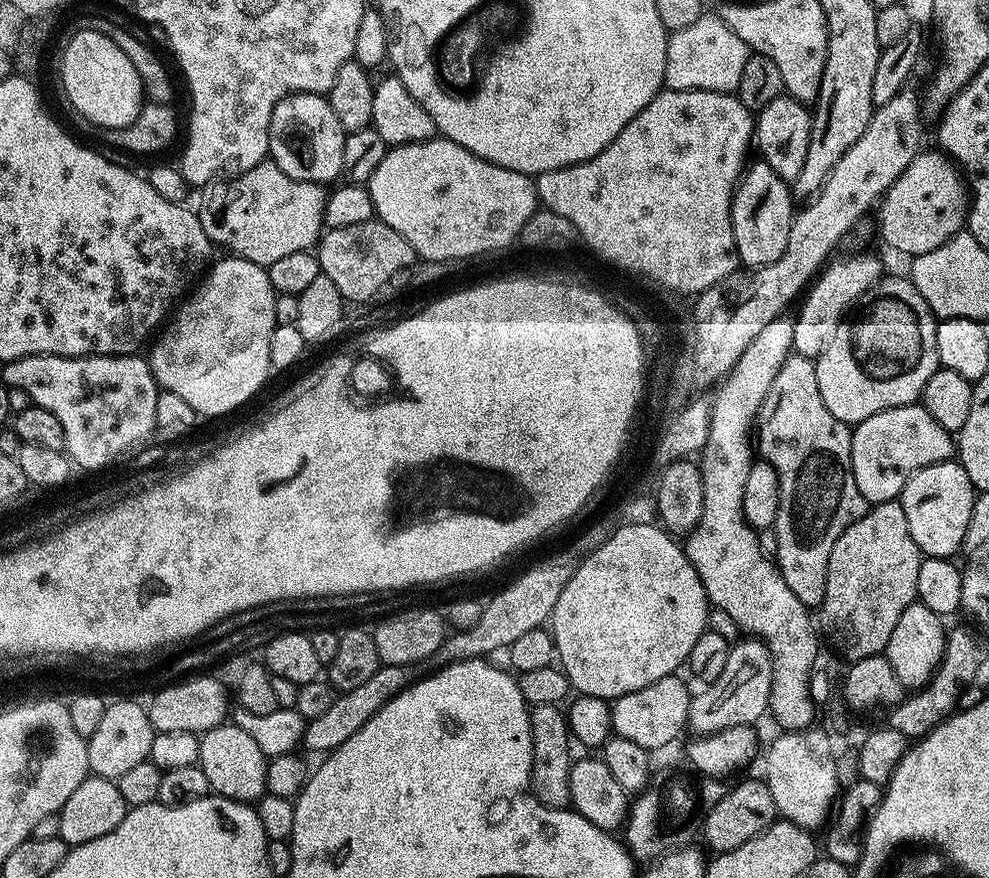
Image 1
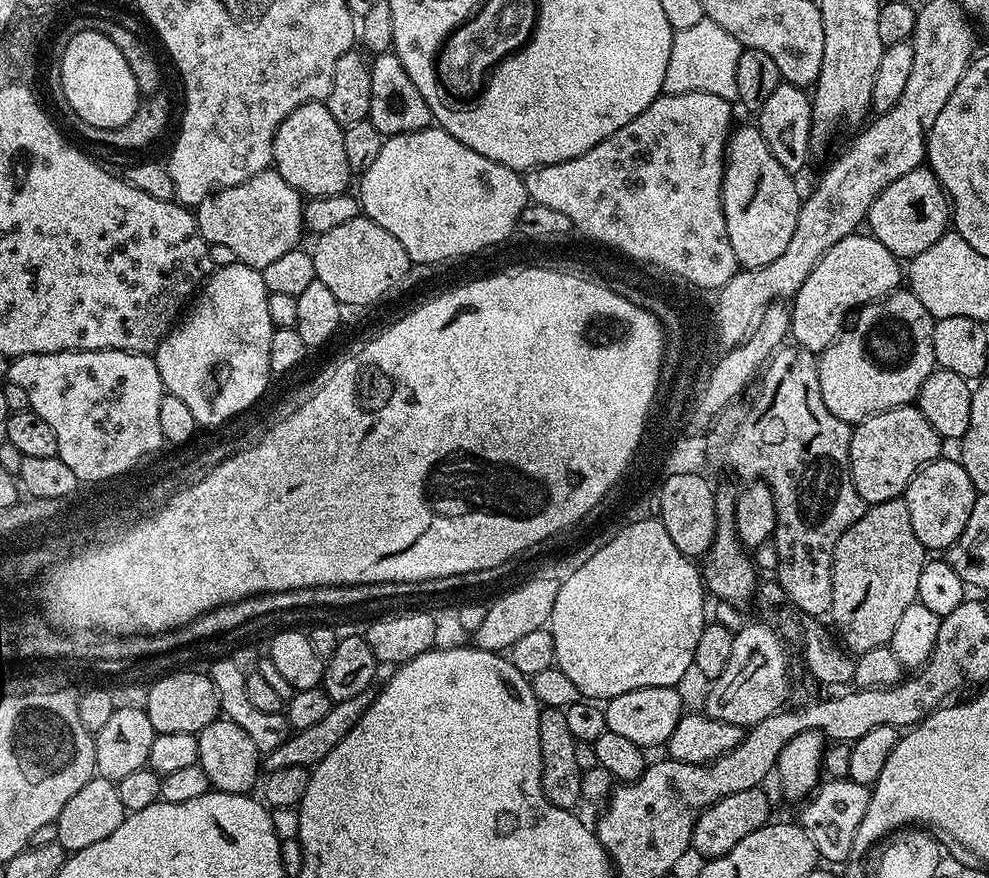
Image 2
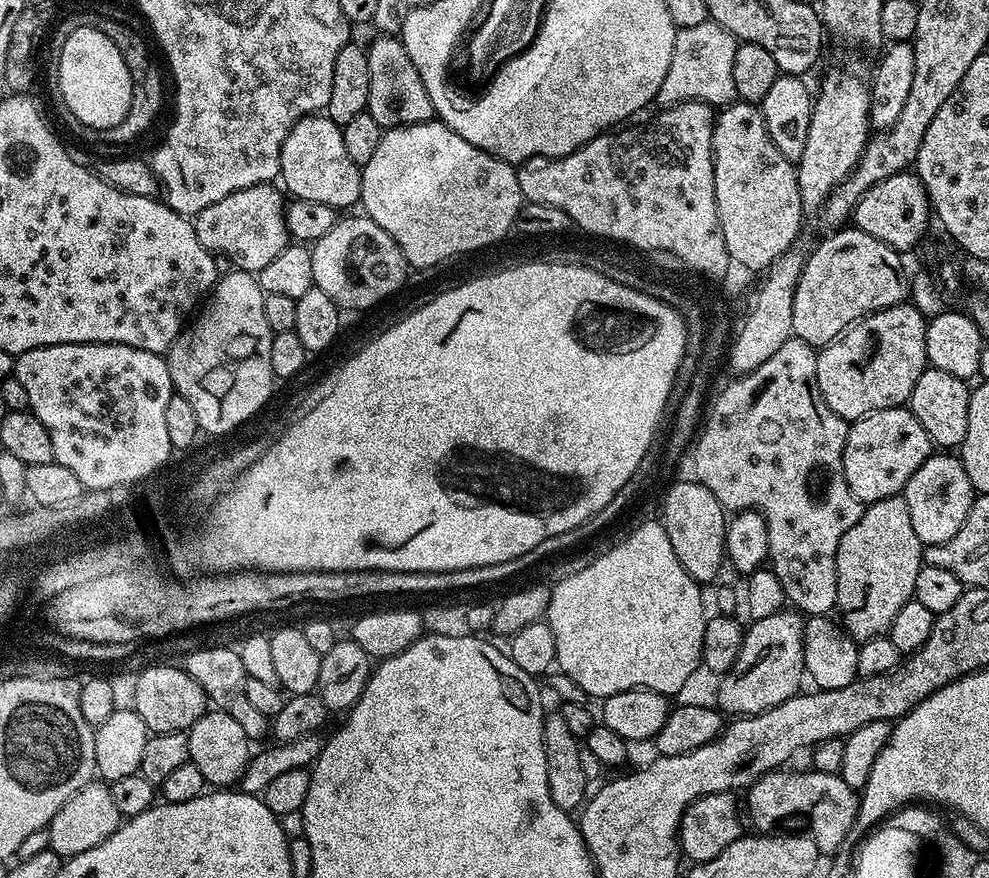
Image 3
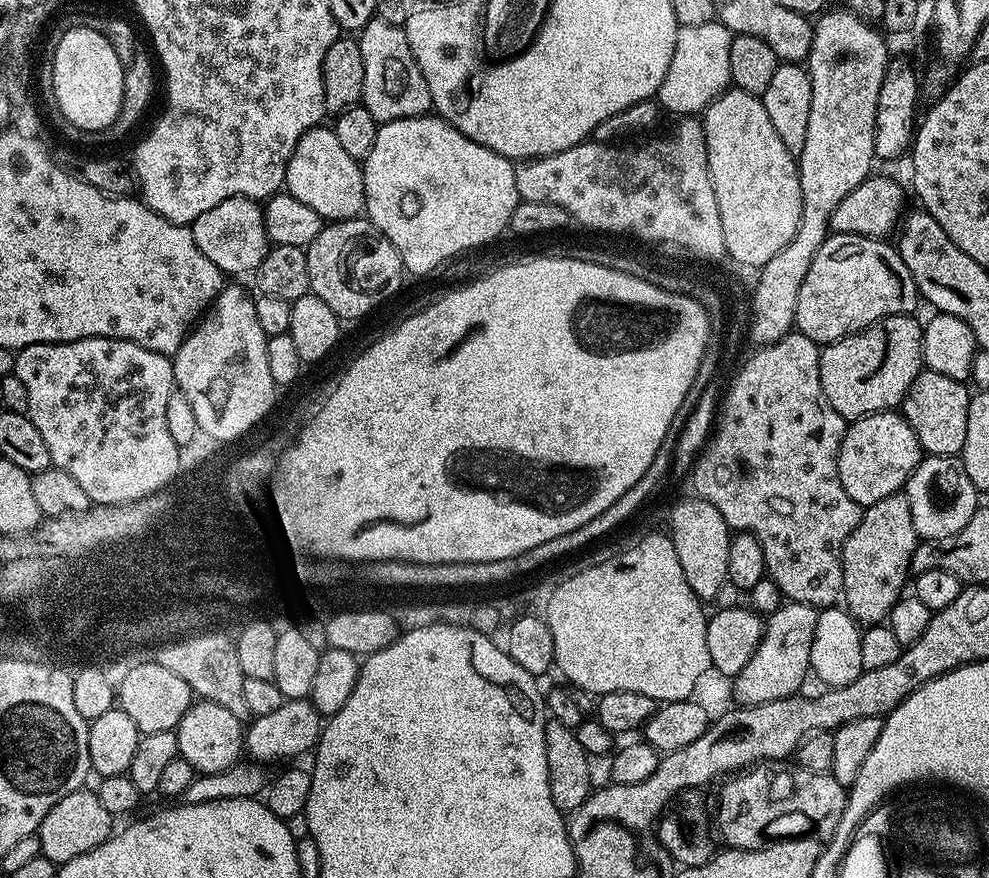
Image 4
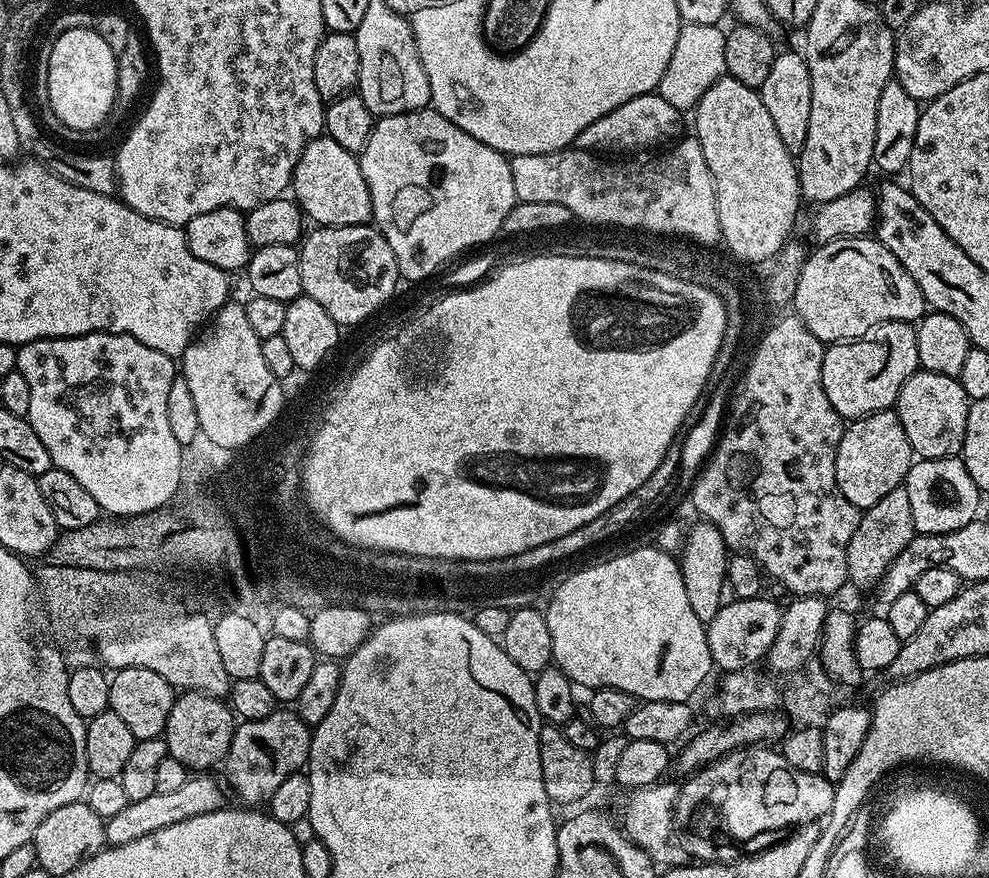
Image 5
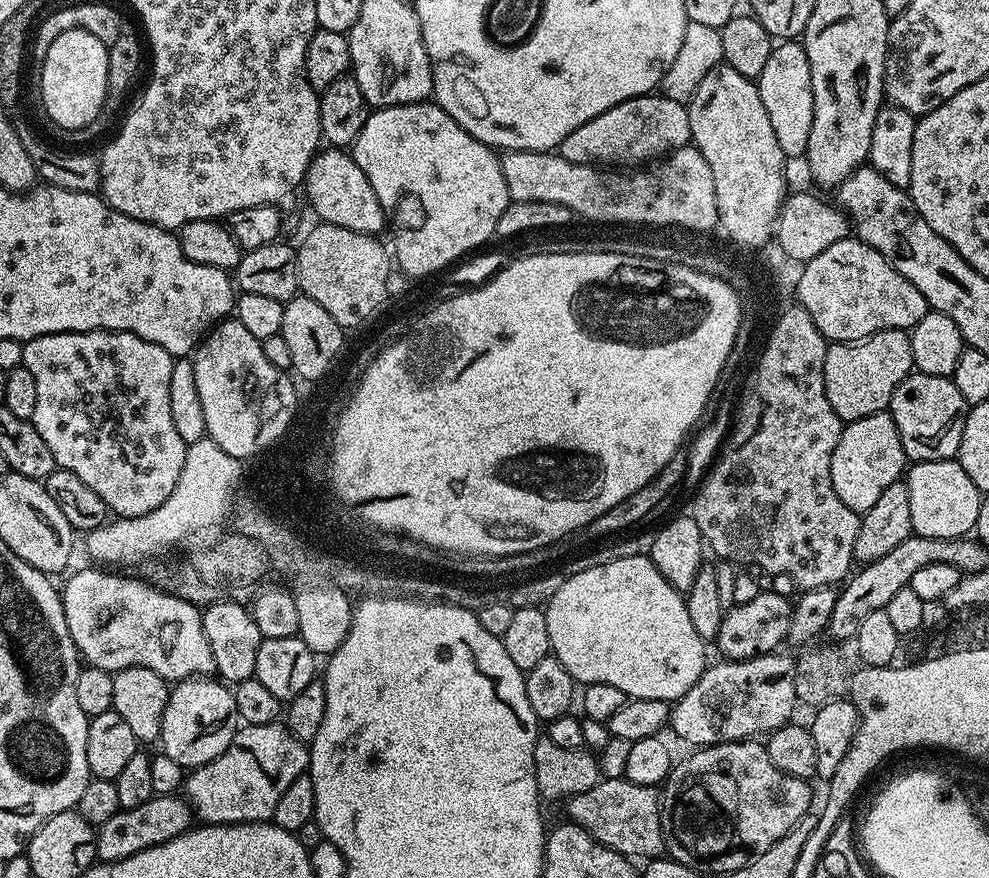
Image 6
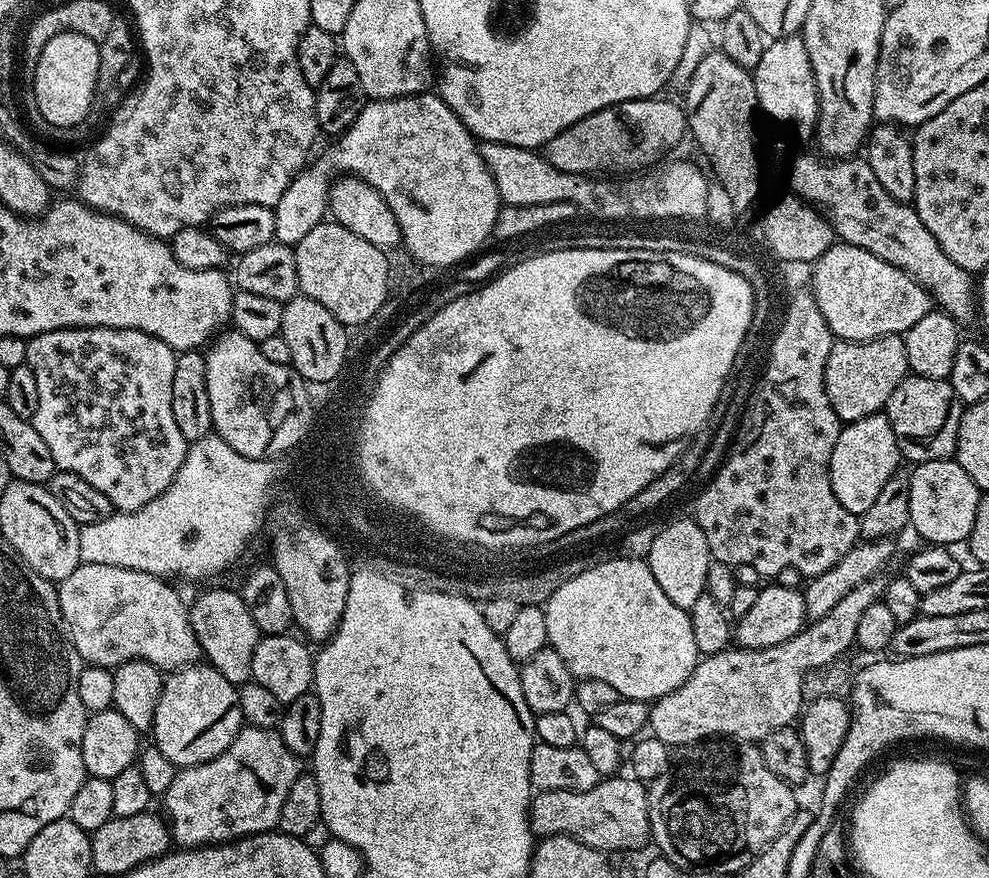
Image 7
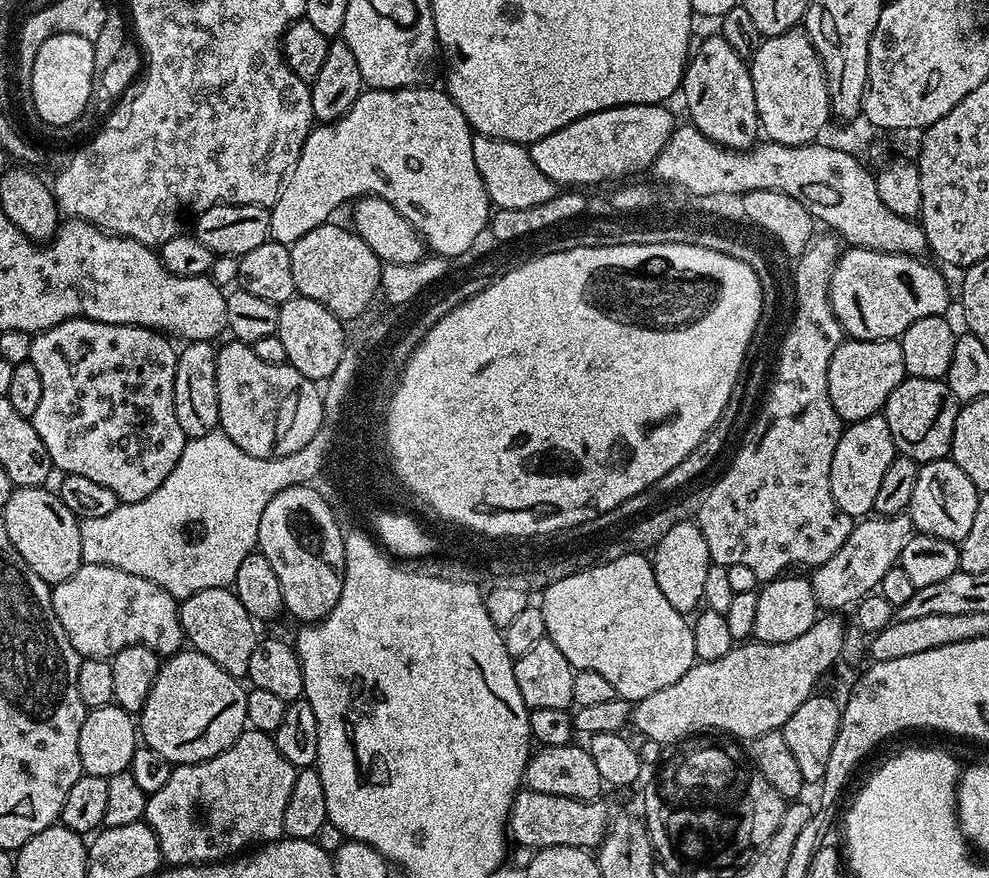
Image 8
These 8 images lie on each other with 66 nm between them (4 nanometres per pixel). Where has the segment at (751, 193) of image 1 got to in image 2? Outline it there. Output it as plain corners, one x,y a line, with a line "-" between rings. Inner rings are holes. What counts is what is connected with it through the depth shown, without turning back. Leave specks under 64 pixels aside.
752,123
739,128
740,125
728,137
724,165
722,206
726,234
741,269
761,268
786,254
786,246
790,246
790,238
794,238
794,226
798,226
802,192
792,181
795,180
793,173
787,172
782,162
770,154
770,146
766,146
759,127

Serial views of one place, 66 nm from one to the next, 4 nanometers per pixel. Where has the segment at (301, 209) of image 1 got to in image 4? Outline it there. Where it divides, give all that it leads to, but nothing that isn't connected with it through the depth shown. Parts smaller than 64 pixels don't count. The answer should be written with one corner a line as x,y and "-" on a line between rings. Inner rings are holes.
235,196
226,198
226,202
218,202
214,210
198,214
198,218
190,227
194,234
194,246
198,246
198,250
202,250
202,254
210,258
210,262
214,262
214,266
218,266
218,270
225,274
255,273
270,247
264,229
264,209
257,201
247,200
245,196

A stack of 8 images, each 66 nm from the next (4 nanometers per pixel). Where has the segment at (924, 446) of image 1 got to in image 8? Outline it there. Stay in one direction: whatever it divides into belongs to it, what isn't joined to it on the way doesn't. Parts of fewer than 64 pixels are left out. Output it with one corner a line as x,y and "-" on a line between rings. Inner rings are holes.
882,414
851,421
841,431
838,450
834,450
834,462
830,462
830,490
834,494
834,502
838,502
838,506
845,514
853,518
864,518
873,511
874,498
878,498
882,477
886,475
886,470
890,470
890,462
897,454
890,426
886,426
886,418

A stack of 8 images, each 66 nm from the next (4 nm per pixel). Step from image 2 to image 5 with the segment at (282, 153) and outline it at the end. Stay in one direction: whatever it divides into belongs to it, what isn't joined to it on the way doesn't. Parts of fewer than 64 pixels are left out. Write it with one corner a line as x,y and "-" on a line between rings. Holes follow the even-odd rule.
327,134
309,142
294,166
291,191
301,212
313,225
325,228
358,226
372,220
372,199
360,161
350,150
342,150

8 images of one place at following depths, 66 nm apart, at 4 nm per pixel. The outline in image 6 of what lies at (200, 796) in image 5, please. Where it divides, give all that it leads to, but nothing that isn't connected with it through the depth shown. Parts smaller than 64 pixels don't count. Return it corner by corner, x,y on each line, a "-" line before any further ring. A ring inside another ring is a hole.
153,795
152,799
137,808
125,808
113,814
96,832
96,854
101,861
111,862
132,856
135,852
166,842
193,827
192,805
183,795

